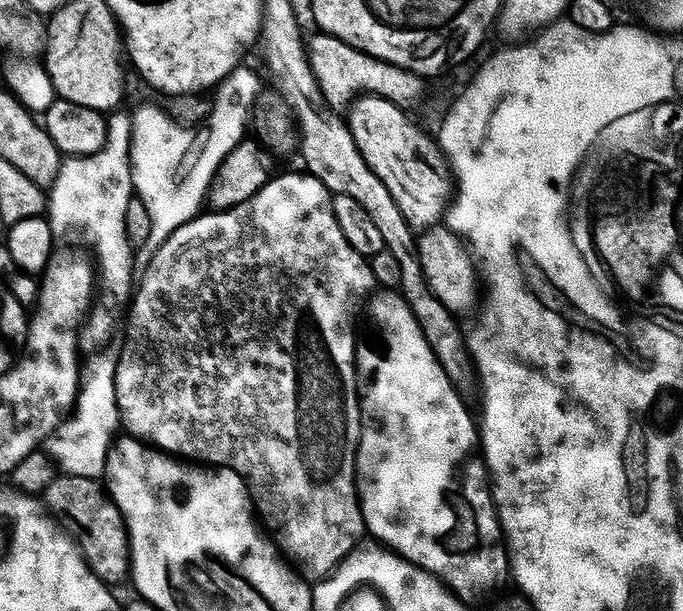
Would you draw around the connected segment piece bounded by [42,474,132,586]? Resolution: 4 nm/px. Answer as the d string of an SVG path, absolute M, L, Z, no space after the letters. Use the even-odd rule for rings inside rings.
M65 474L57 475L43 494L42 500L51 519L76 541L77 548L84 555L84 561L103 584L117 586L116 584L126 580L132 558L128 543L128 525L111 496L97 481Z

